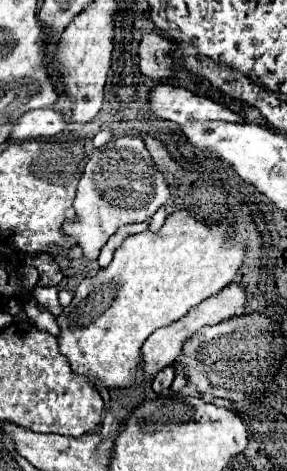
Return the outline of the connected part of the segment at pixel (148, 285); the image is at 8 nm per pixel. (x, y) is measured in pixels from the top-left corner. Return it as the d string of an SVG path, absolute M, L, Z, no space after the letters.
M176 210L174 214L166 216L166 222L158 232L146 230L142 234L128 236L114 252L114 260L106 268L100 268L94 278L84 278L80 282L78 290L74 292L74 300L64 308L62 316L56 318L64 320L64 324L60 324L62 334L58 344L60 352L70 360L72 370L86 376L90 382L100 378L108 388L130 384L136 378L140 366L140 348L154 330L172 324L190 308L198 306L202 300L218 294L222 288L234 282L234 276L246 258L246 244L230 242L234 234L234 226L208 226L196 220L192 212Z

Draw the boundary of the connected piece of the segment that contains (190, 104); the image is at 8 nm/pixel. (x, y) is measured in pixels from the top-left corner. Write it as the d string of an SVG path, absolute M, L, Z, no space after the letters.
M168 84L156 86L152 90L150 108L156 116L172 120L176 124L184 124L188 120L222 120L246 124L240 114L232 112L224 104L218 104L208 96L192 94L190 90Z

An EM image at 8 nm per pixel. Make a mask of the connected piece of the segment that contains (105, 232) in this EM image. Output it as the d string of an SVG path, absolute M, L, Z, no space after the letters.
M116 136L90 154L78 182L74 210L78 220L66 222L64 230L78 240L84 250L84 260L94 262L108 238L128 222L144 222L170 198L158 166L140 138Z

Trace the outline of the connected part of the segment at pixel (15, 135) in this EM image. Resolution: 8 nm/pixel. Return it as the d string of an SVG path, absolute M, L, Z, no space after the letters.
M40 108L26 112L16 124L12 132L12 140L32 140L32 138L48 138L66 128L68 120L62 112L54 108Z

